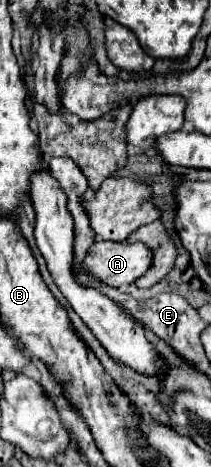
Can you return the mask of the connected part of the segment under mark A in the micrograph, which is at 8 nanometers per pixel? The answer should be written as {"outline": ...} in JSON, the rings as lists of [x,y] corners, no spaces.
{"outline":[[[94,241],[80,267],[108,287],[124,287],[146,273],[150,259],[152,253],[142,243]]]}

